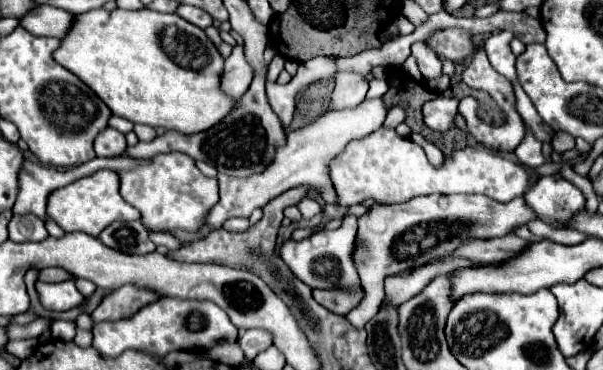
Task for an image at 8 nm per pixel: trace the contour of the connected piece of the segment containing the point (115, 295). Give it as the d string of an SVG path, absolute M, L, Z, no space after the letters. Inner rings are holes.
M123 285L103 297L99 307L91 313L93 321L117 321L123 317L131 317L143 305L149 305L159 299L159 293L151 293L151 289L139 289L137 285Z

